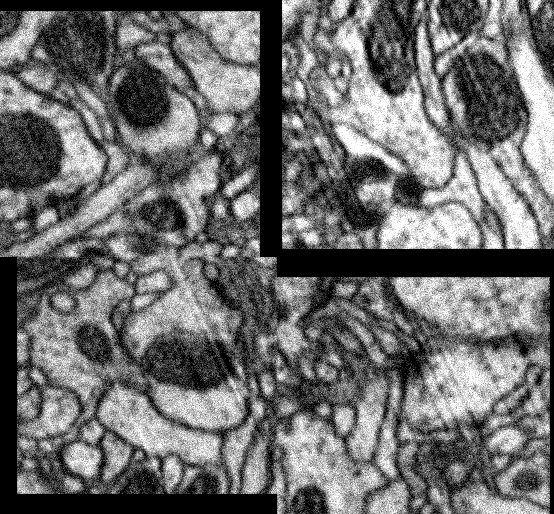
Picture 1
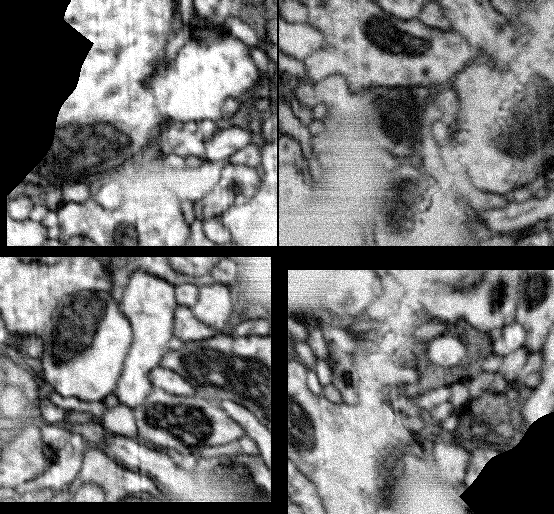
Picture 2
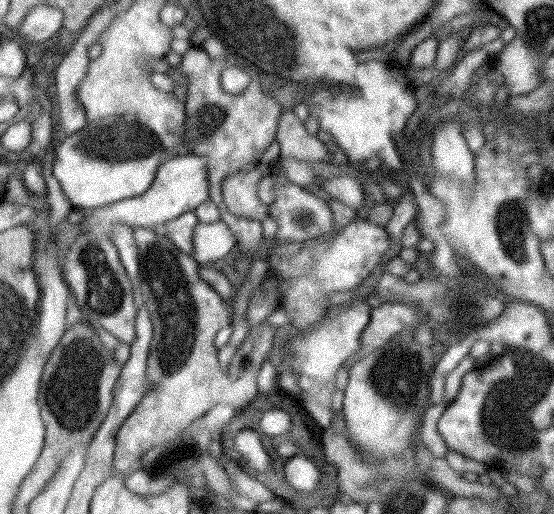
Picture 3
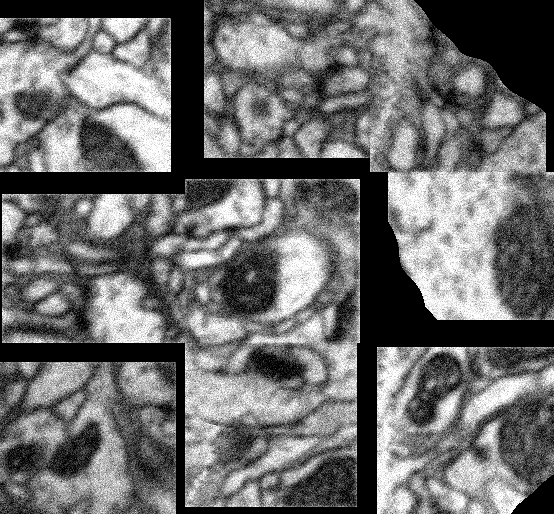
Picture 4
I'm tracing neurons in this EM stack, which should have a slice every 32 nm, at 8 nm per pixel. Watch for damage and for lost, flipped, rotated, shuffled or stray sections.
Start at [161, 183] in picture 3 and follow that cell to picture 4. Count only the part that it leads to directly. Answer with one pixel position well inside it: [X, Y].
[97, 80]

